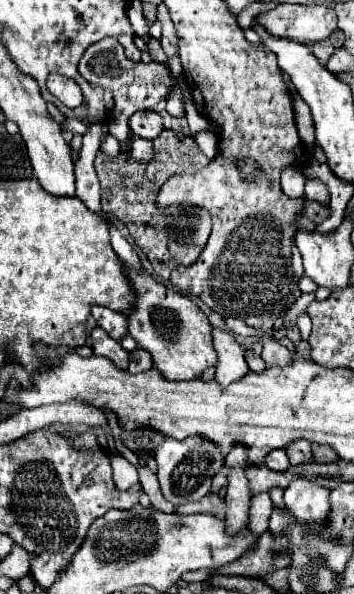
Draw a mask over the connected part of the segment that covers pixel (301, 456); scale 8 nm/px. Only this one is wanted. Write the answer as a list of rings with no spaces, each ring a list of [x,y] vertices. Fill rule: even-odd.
[[[297,441],[297,443],[291,443],[287,447],[287,457],[291,461],[291,465],[299,465],[299,463],[309,463],[313,461],[313,453],[311,453],[311,445],[307,441]]]

